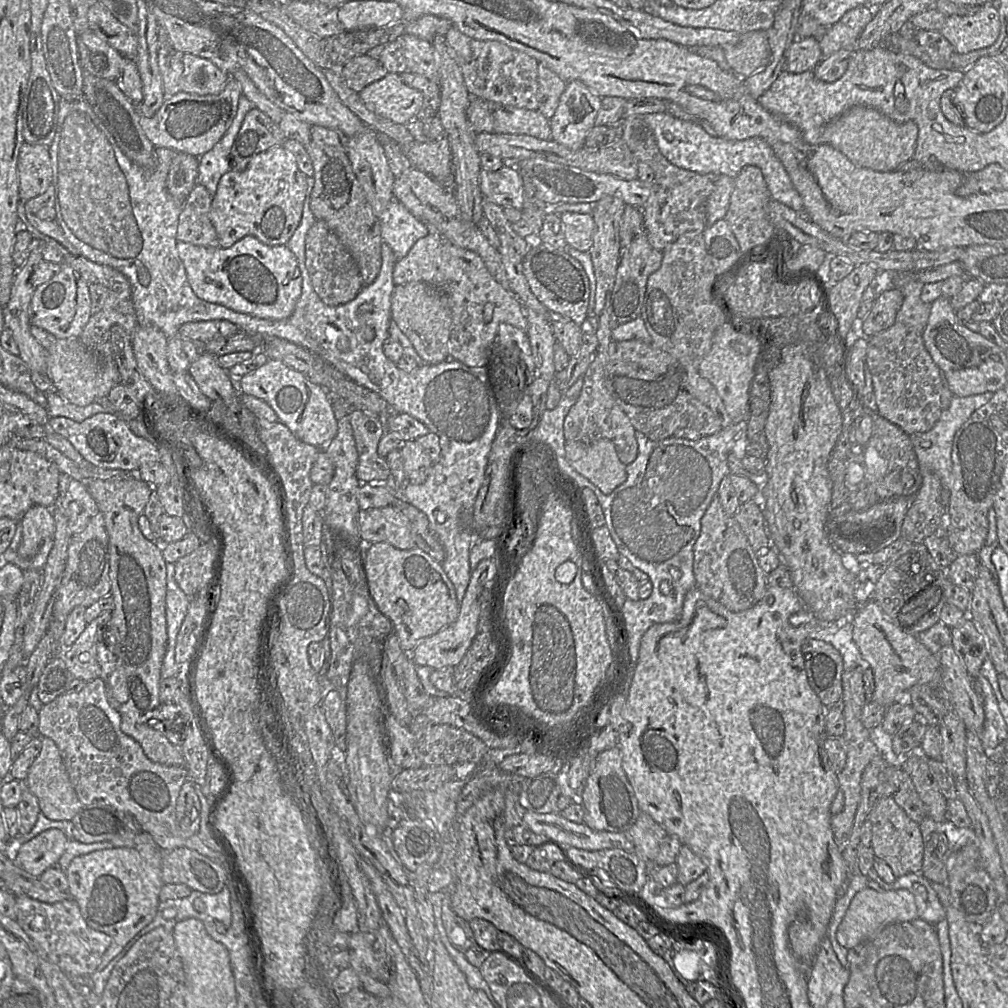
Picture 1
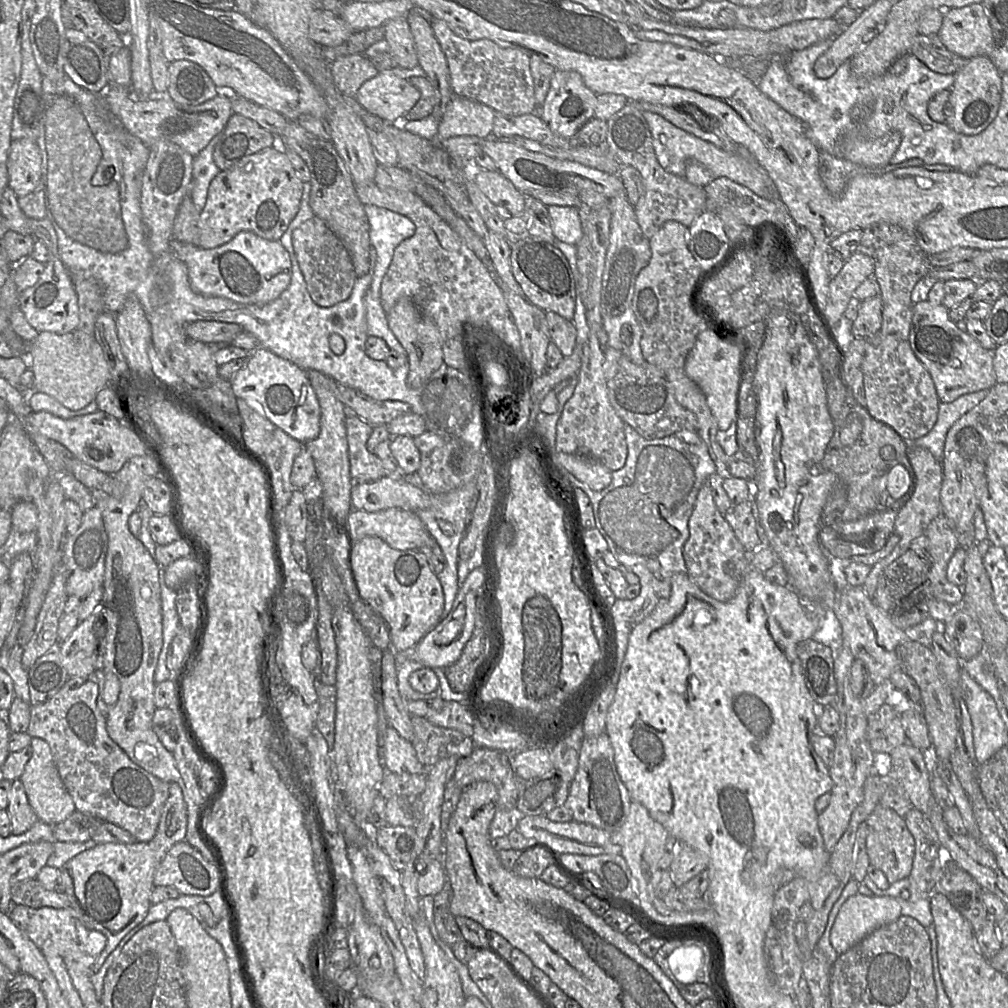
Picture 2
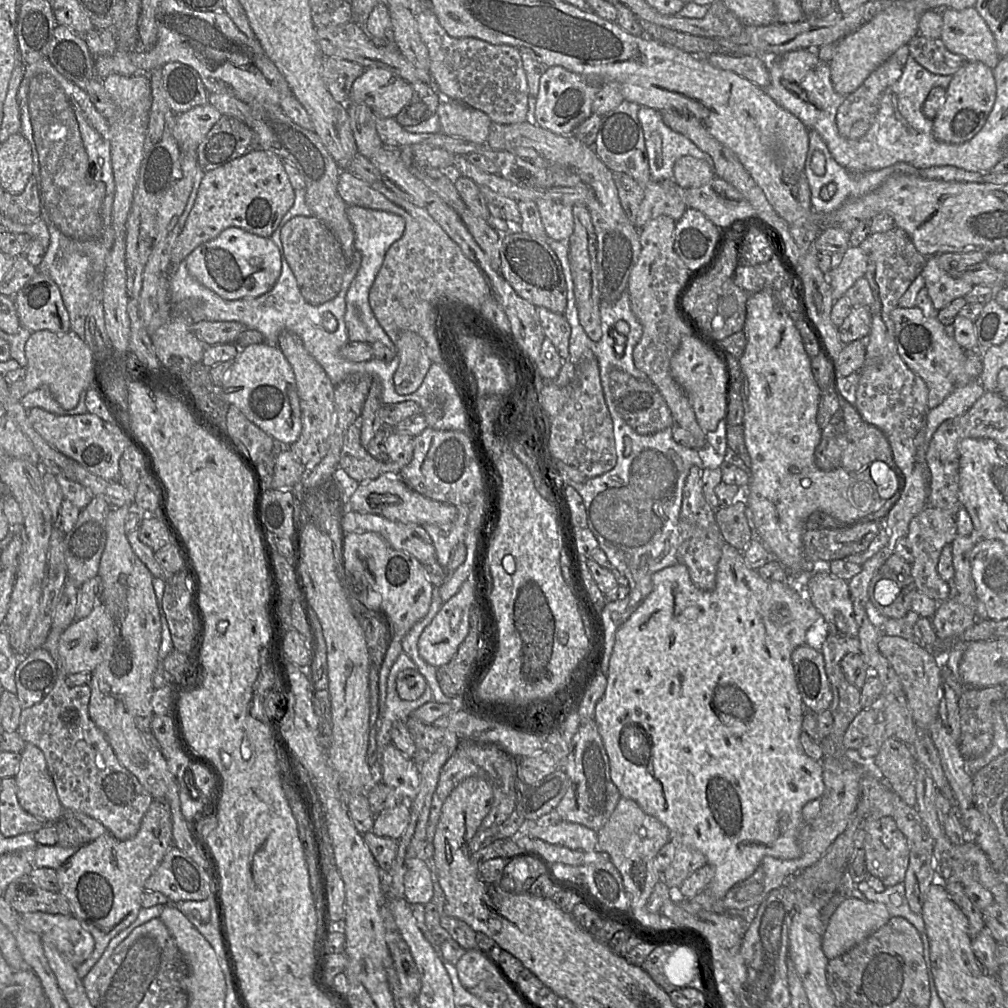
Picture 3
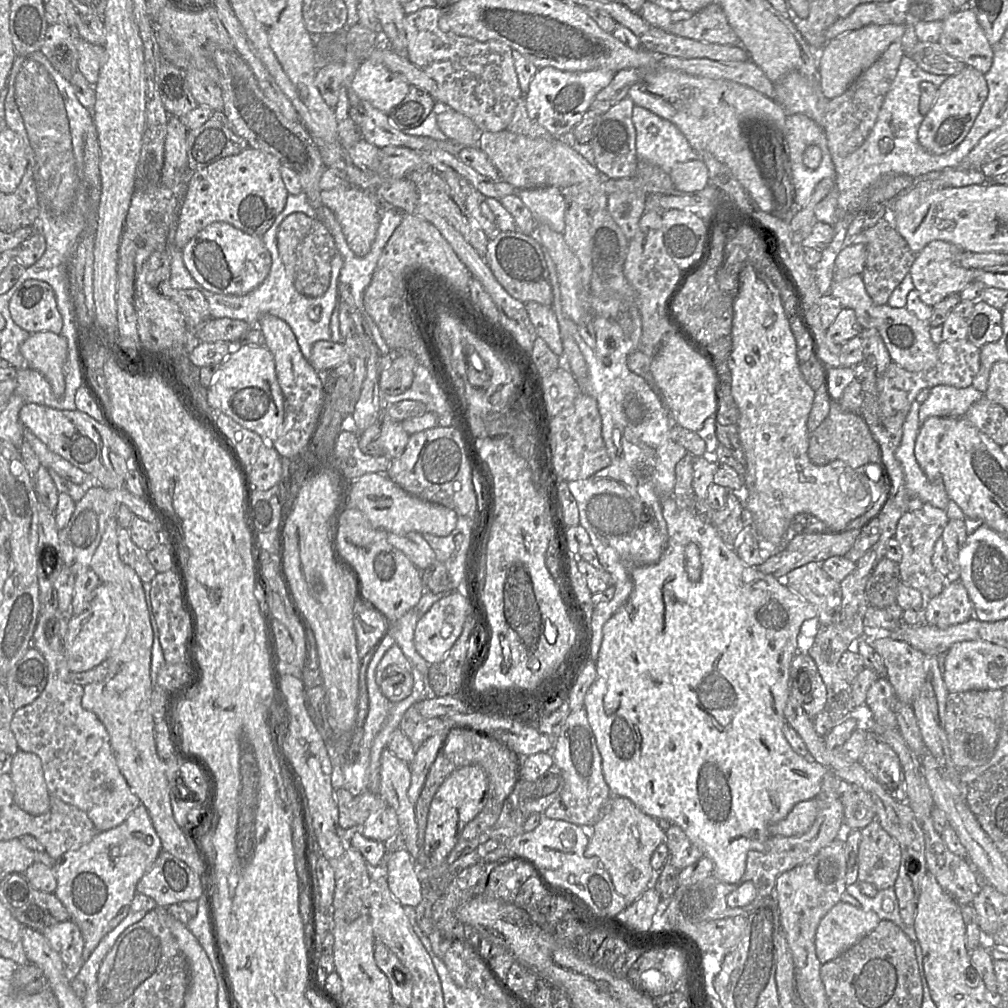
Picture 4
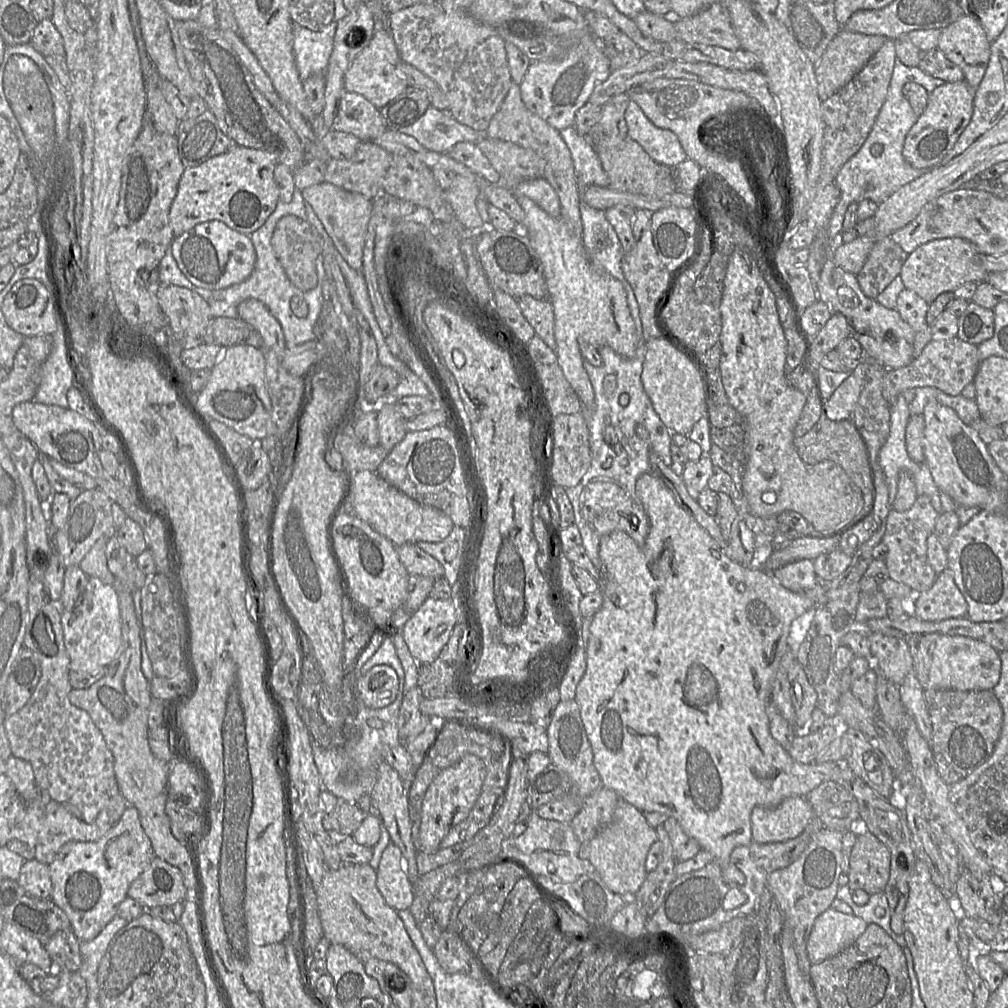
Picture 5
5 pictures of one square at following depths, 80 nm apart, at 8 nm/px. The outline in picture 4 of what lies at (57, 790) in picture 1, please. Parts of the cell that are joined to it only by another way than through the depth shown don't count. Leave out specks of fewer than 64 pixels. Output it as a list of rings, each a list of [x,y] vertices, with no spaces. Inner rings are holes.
[[[19,750],[12,756],[9,775],[14,786],[14,801],[22,810],[31,815],[50,811],[50,793],[38,755]]]

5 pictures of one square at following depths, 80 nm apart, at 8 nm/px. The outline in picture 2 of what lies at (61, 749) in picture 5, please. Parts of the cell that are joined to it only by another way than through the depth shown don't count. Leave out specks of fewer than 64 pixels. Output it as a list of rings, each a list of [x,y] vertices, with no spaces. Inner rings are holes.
[[[89,679],[76,689],[62,687],[46,702],[31,705],[26,733],[49,744],[61,780],[74,801],[76,811],[115,824],[132,834],[138,842],[148,842],[156,834],[162,807],[169,796],[169,783],[135,764],[111,739],[106,729],[106,717],[97,706],[98,695],[99,683],[96,679]]]

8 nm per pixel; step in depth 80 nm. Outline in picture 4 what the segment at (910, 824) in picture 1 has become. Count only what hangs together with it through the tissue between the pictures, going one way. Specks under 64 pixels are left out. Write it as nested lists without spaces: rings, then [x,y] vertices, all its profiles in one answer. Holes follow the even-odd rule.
[[[877,820],[861,829],[857,855],[858,883],[868,882],[878,891],[892,887],[900,863],[900,845]]]

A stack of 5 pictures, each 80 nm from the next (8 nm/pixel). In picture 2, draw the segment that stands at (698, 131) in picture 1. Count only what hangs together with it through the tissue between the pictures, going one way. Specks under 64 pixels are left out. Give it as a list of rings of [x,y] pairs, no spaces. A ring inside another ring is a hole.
[[[645,110],[642,111],[642,115],[650,128],[657,159],[667,172],[684,177],[685,162],[687,159],[693,158],[706,166],[716,177],[731,179],[768,200],[779,199],[773,180],[746,148],[738,146],[736,153],[726,152],[714,144],[678,128],[657,113]]]

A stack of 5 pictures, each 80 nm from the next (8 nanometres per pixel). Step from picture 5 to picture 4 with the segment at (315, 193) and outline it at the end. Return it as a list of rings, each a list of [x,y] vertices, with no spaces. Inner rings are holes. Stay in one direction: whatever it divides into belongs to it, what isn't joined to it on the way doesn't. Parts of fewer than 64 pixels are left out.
[[[341,186],[320,193],[324,206],[329,208],[341,226],[342,233],[350,250],[357,257],[365,256],[375,239],[379,224],[381,202],[371,192],[357,187]]]

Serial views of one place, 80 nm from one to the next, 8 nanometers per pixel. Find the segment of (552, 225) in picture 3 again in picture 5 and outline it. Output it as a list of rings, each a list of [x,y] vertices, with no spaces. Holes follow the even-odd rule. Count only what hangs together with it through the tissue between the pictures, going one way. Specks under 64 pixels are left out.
[[[544,178],[525,180],[515,186],[514,195],[525,196],[534,201],[553,218],[561,218],[561,204],[551,184]]]

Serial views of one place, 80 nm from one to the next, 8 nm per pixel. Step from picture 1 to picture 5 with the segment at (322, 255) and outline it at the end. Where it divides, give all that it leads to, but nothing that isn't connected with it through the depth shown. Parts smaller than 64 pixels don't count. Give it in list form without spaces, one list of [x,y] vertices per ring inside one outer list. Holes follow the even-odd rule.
[[[287,215],[278,222],[271,245],[291,282],[302,290],[312,290],[319,284],[316,260],[322,256],[322,238],[307,221],[294,215]]]

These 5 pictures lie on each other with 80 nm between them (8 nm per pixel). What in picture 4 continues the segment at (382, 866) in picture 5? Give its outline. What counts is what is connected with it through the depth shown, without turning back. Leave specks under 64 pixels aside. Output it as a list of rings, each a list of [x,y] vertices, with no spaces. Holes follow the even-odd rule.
[[[406,849],[395,851],[385,864],[385,878],[392,896],[402,906],[416,907],[422,898],[417,863]]]

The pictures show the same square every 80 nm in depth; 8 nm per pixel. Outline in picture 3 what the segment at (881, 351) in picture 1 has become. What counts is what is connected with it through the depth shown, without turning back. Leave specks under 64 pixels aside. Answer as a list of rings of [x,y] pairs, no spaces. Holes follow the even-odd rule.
[[[900,355],[883,359],[881,365],[864,365],[859,371],[855,408],[862,418],[885,434],[907,434],[915,438],[925,428],[929,390],[925,381],[905,364]]]

